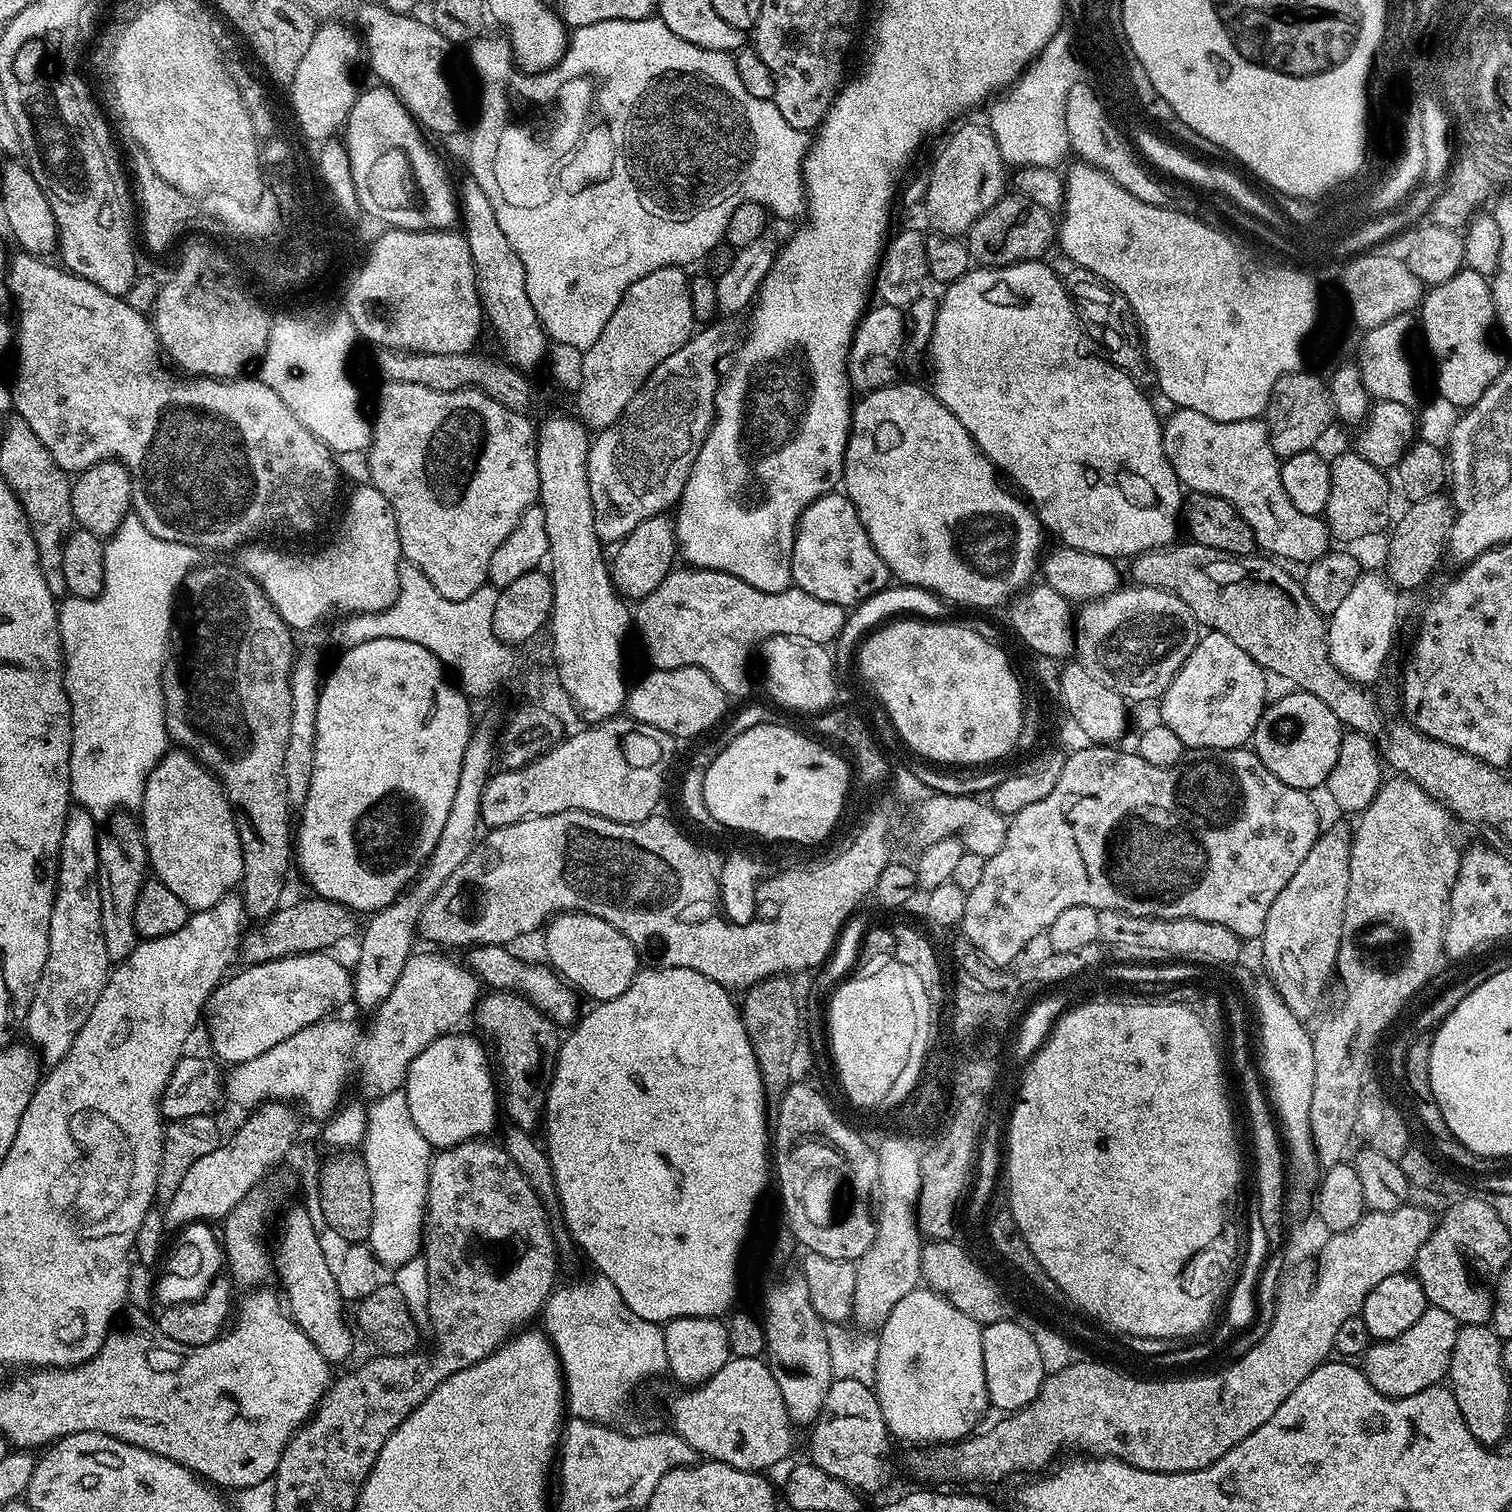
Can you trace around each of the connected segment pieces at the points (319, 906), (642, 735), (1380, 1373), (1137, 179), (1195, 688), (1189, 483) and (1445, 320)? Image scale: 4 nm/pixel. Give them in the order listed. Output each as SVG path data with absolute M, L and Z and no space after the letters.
M311 899L300 900L289 908L281 906L267 920L252 926L256 928L249 927L240 941L239 955L245 956L249 965L266 963L268 960L280 960L300 953L323 953L325 950L334 949L332 947L339 940L357 935L358 916L351 908L333 900Z
M613 718L610 720L601 720L599 722L589 723L588 728L584 728L581 732L565 735L559 744L555 744L549 752L543 756L538 756L531 760L529 764L525 764L523 768L513 768L511 770L500 770L488 777L488 784L482 790L482 802L480 803L480 819L485 829L491 830L501 828L502 826L510 826L514 822L522 822L531 816L549 816L550 814L558 814L559 812L593 812L596 816L602 818L610 818L614 822L626 822L633 824L634 822L642 822L647 820L649 816L657 811L656 808L660 804L660 795L664 792L664 775L668 772L668 763L672 760L672 755L676 752L677 741L662 730L654 730L654 726L646 726L642 722L631 718Z
M1429 1306L1424 1309L1422 1318L1406 1330L1406 1334L1373 1343L1362 1357L1362 1371L1372 1389L1383 1396L1399 1398L1437 1387L1448 1375L1450 1354L1454 1354L1454 1338L1459 1329L1460 1324L1454 1314Z
M1077 82L1066 98L1066 130L1071 151L1077 152L1080 155L1077 157L1083 163L1092 164L1106 174L1110 174L1114 178L1114 182L1118 182L1118 186L1122 186L1122 190L1130 190L1130 194L1134 194L1134 198L1147 204L1167 205L1169 203L1167 190L1151 176L1153 173L1141 163L1133 145L1129 142L1128 145L1120 137L1119 130L1112 125L1112 120L1108 117L1109 109L1106 107L1101 93L1099 91L1096 93L1090 85L1084 83Z
M1205 631L1190 658L1186 658L1164 695L1159 697L1159 723L1174 730L1188 750L1245 747L1251 741L1269 699L1267 679L1265 669L1254 662L1242 646L1230 642L1226 634Z
M1177 408L1171 417L1163 421L1162 431L1164 453L1181 485L1193 492L1214 494L1235 506L1246 526L1250 526L1261 553L1281 561L1293 560L1299 566L1307 566L1328 553L1330 533L1327 523L1320 516L1294 510L1294 502L1290 502L1290 498L1286 498L1286 490L1282 490L1281 461L1274 454L1272 443L1268 440L1268 425L1263 419L1218 422L1214 418L1206 418L1206 414L1198 414L1198 410Z
M1464 266L1449 281L1429 287L1418 308L1418 324L1424 327L1424 340L1436 367L1435 391L1462 410L1471 408L1502 371L1500 356L1488 337L1496 324L1489 277Z

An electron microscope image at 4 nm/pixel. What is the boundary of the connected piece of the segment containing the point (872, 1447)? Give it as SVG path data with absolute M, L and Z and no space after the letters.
M846 1378L833 1379L828 1387L826 1398L822 1402L822 1410L818 1418L810 1426L812 1432L808 1436L808 1452L811 1463L816 1464L823 1472L846 1482L861 1494L867 1492L880 1492L888 1484L888 1462L886 1452L890 1433L886 1422L882 1418L882 1410L876 1401L875 1391L862 1382Z

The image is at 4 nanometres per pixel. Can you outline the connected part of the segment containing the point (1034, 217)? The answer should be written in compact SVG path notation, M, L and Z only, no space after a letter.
M1005 194L986 214L982 214L976 221L968 227L966 233L966 243L968 253L972 255L973 261L977 265L985 268L1005 268L1011 264L1021 264L1027 260L1040 260L1048 252L1048 247L1053 247L1054 241L1058 236L1058 224L1054 219L1053 213L1047 212L1038 202L1030 202L1030 198L1019 194Z

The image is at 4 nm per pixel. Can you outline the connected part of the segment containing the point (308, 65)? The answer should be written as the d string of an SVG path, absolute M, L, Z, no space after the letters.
M324 22L317 27L314 42L306 49L290 85L292 112L308 140L331 140L348 122L348 115L358 95L352 81L352 67L362 60L362 40L351 27L343 28L340 22Z

